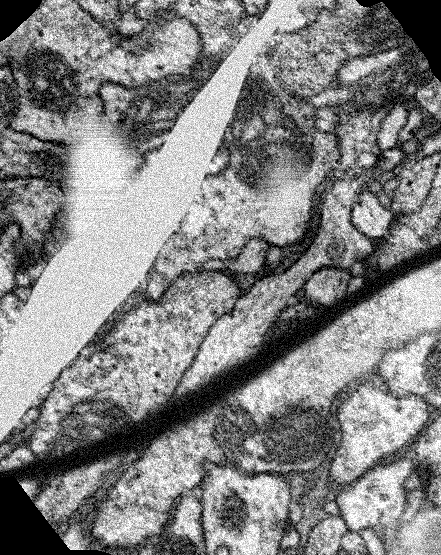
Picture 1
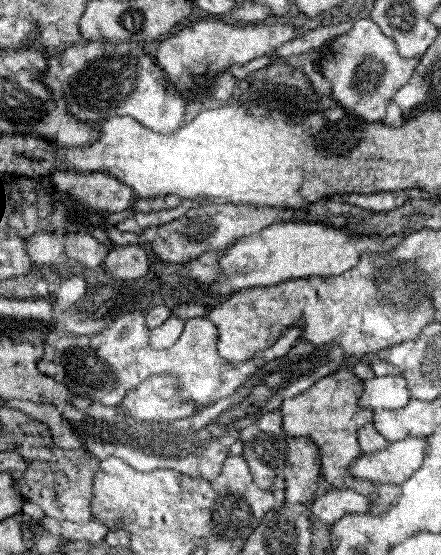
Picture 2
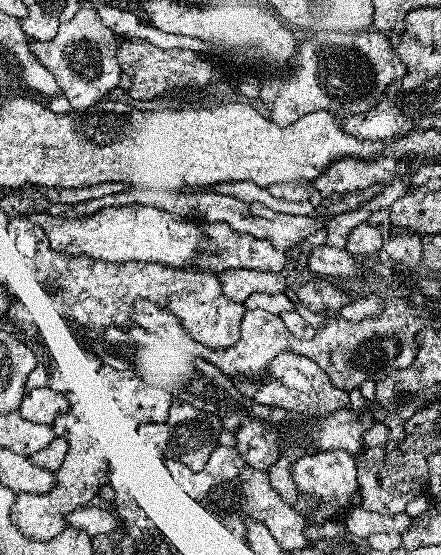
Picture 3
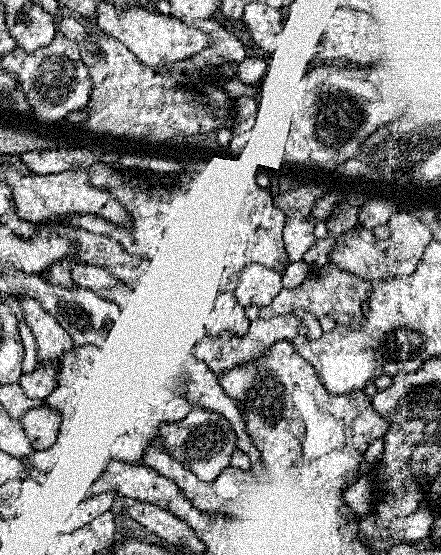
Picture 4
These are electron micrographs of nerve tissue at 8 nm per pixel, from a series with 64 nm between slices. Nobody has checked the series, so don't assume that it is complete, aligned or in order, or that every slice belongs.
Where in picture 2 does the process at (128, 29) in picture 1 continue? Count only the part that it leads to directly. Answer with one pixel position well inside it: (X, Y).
(117, 538)

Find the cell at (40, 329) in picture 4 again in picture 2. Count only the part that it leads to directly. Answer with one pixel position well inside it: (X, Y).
(363, 371)

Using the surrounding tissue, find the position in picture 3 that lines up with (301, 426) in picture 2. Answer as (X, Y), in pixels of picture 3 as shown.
(150, 417)

